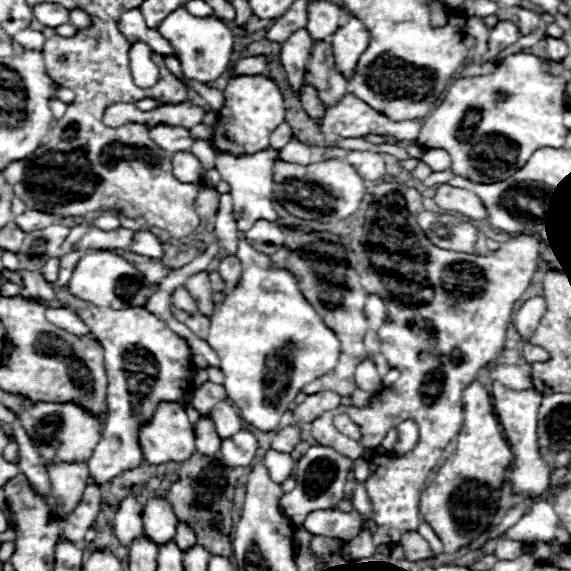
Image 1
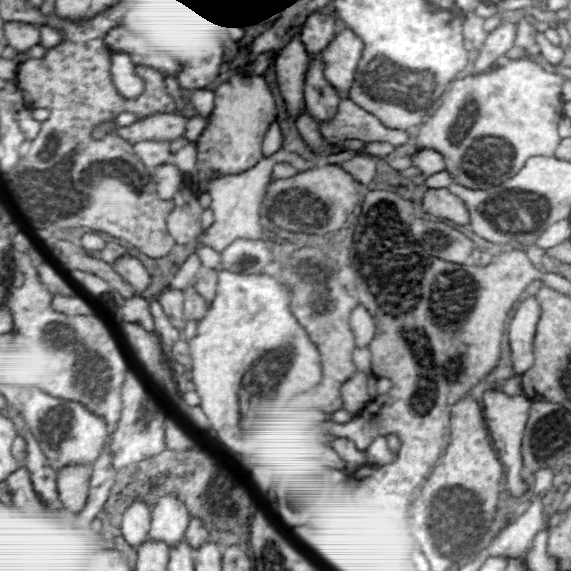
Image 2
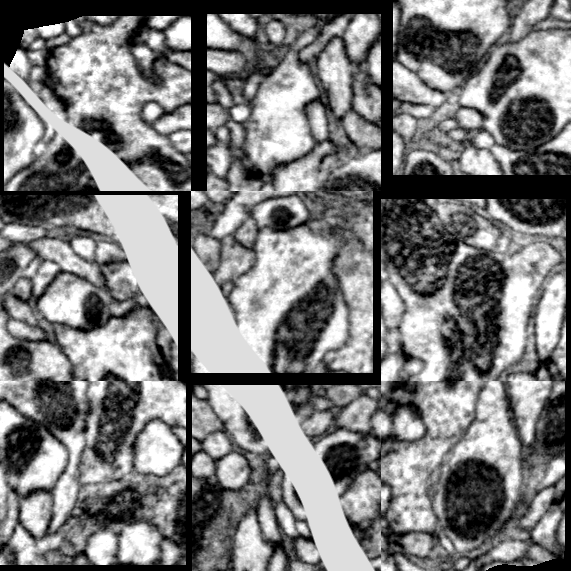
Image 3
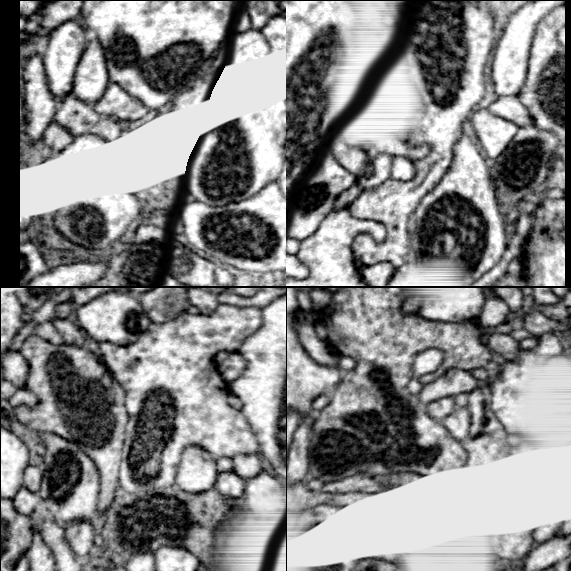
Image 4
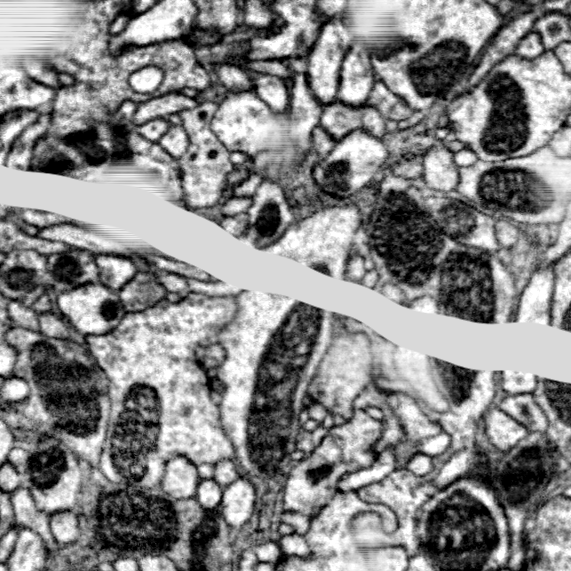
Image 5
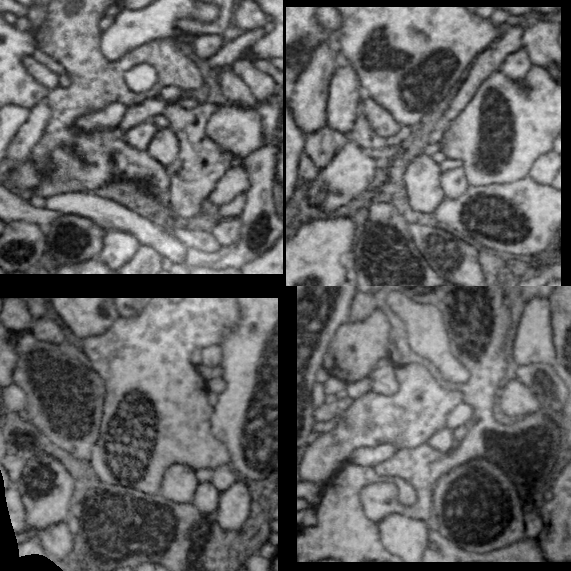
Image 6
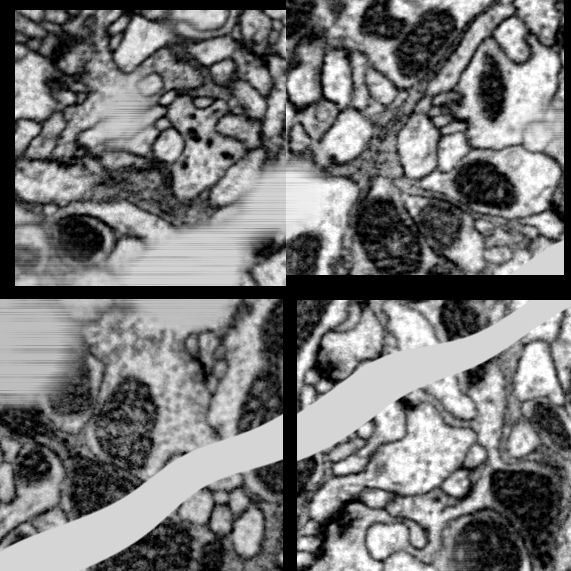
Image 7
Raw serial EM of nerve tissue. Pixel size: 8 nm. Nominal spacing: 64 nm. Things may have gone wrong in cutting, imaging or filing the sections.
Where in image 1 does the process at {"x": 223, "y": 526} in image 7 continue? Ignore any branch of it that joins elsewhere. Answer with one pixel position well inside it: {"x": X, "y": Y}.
{"x": 208, "y": 442}

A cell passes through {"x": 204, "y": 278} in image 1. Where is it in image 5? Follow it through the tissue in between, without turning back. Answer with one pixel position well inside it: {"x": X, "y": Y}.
{"x": 177, "y": 285}

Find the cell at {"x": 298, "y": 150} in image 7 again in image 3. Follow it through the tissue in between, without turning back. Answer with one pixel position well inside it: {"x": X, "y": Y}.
{"x": 366, "y": 136}

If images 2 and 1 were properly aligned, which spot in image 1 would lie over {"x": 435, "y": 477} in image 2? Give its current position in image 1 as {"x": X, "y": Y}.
{"x": 448, "y": 464}

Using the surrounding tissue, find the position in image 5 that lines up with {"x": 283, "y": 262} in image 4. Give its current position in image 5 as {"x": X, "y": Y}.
{"x": 560, "y": 215}

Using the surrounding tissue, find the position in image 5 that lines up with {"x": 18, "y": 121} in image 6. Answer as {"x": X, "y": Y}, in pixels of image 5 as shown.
{"x": 24, "y": 121}

